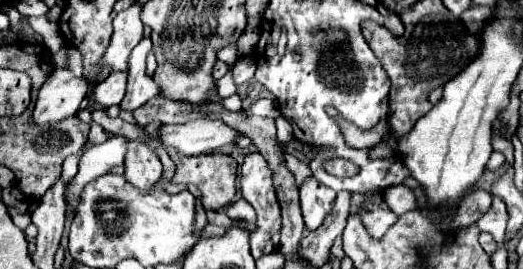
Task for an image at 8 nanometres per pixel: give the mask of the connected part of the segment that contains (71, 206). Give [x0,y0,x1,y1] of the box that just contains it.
[67,135,129,213]

